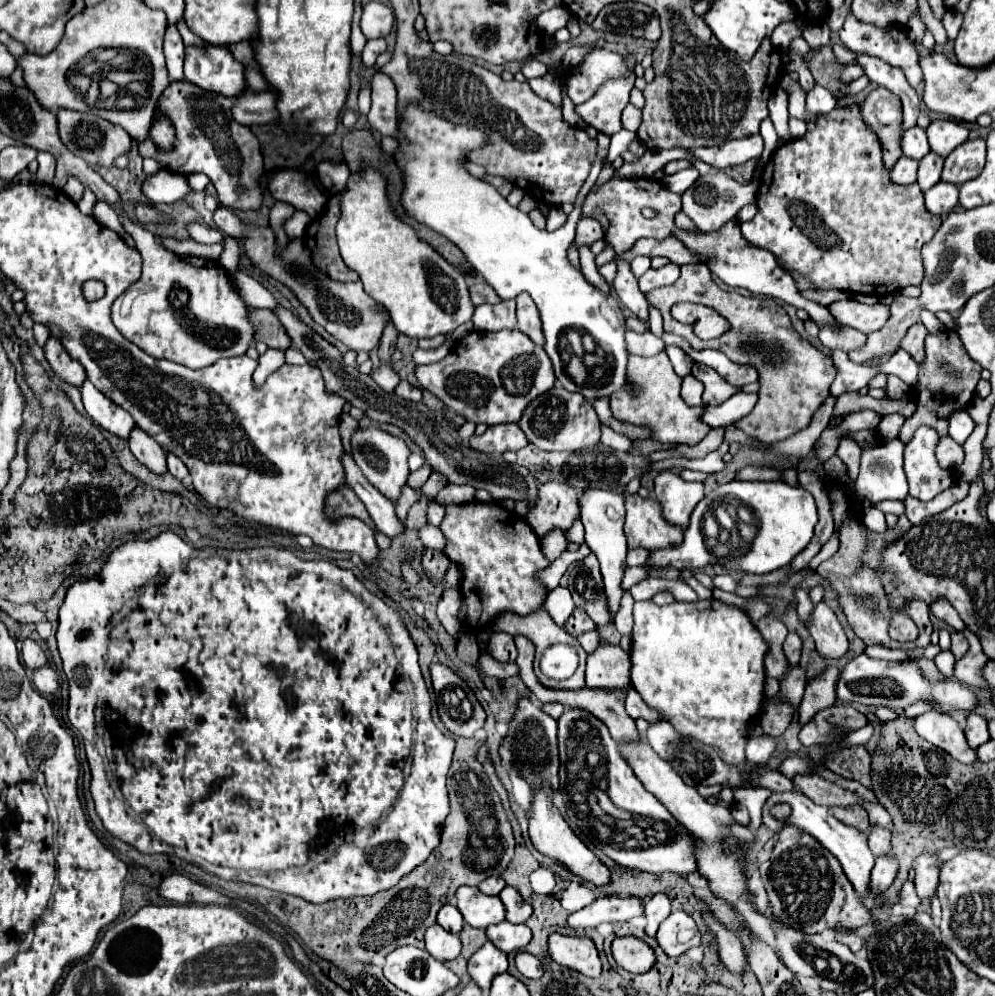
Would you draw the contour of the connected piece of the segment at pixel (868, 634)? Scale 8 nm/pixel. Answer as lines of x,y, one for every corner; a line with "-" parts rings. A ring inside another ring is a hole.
859,518
843,522
843,526
839,530
839,542
841,542
841,546
839,546
837,554
833,554
829,560
825,560
817,568
817,574
827,576
831,588
837,592
839,604
841,604
853,632
861,640
865,640
867,646
881,644
881,646
891,648
891,638
887,634
889,616
891,616
889,606
887,606
887,594
883,594
883,586
879,586
879,578
875,578
875,570
871,570
869,566
863,566
859,560
865,550
865,542
867,542
863,524
859,522

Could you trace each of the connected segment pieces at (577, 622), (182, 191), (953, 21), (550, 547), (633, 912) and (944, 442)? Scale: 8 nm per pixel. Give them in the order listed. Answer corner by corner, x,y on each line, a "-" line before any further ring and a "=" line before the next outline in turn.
575,608
575,610
573,610
573,614
569,616
569,620
567,620
565,628
567,628
567,632
569,632
569,634
577,636
577,634
583,634
583,632
587,632
587,630
595,630
597,626
595,626
595,622
587,616
587,612
585,612
585,610
=
159,170
155,176
149,176
143,182
143,192
151,202
177,202
193,190
189,188
185,176
169,170
=
947,10
947,12
945,12
945,16
943,16
943,26
945,26
945,30
947,30
949,40
955,40
961,22
963,22
963,14
959,14
959,12
955,12
955,10
=
553,528
549,530
543,538
541,538
541,548
543,548
543,554
547,554
547,558
553,562
557,560
565,550
567,550
567,530
563,528
=
599,896
589,906
573,912
569,916
569,926
573,928
595,928
603,922
625,922
641,916
645,910
645,900
639,896
=
943,436
939,440
935,456
941,468
957,468
963,464
963,446
957,444
951,436

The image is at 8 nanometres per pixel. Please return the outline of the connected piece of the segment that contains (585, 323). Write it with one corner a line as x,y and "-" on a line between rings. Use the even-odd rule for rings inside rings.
407,106
407,114
403,114
403,126
399,126
401,134
405,138
399,138
401,150
395,154
395,160
399,162
399,166
405,172
405,192
403,192
403,206
405,210
417,220
423,222
425,226
433,228
435,232
443,234
445,238
449,238
451,242
455,242
455,246
459,246
459,250
463,250
463,254
467,256
467,260
475,266
477,274
497,292
497,296
501,300
509,300
509,298
517,298
521,292
527,292
533,302
539,308
541,314
541,322
543,322
543,336
545,336
545,352
553,362
555,368
555,376
557,380
563,384
565,390
569,392
579,392
583,394
587,400
595,400
595,398
609,398
611,394
615,394
617,390
625,390
629,394
637,392
637,388
627,380
627,360
629,360
629,352
627,352
627,344
625,344
625,332
627,332
627,324
625,324
625,316
623,310
619,306
619,302
611,296
611,294
603,294
599,288
595,288
593,284
589,284
583,276
581,270
573,268
569,258
567,258
567,246
573,242
577,220
580,219
581,207
590,189
595,184
602,168
602,161
607,157
610,136
599,132
597,136
598,149
595,162
591,168
589,176
581,188
574,210
569,214
569,220
563,228
555,230
555,232
547,232
547,230
539,230
533,226
533,222
529,220
528,214
513,208
491,184
473,178
463,166
461,160
465,158
467,150
479,148
487,144
487,136
481,130
475,130
471,126
455,126
453,122
447,122
443,118
439,118
437,114
423,114
423,110
419,110
419,106
-
567,330
585,330
589,336
593,336
593,340
597,342
597,346
601,346
609,356
615,358
615,366
613,366
613,376
609,380
609,390
577,390
577,384
571,382
571,378
563,372
561,366
561,356
559,356
559,348
561,348
561,338
567,334

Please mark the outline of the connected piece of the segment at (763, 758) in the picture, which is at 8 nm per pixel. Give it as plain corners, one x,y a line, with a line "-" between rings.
765,734
759,738
751,738
747,744
747,760
755,764
767,764
775,750
777,750
775,738

